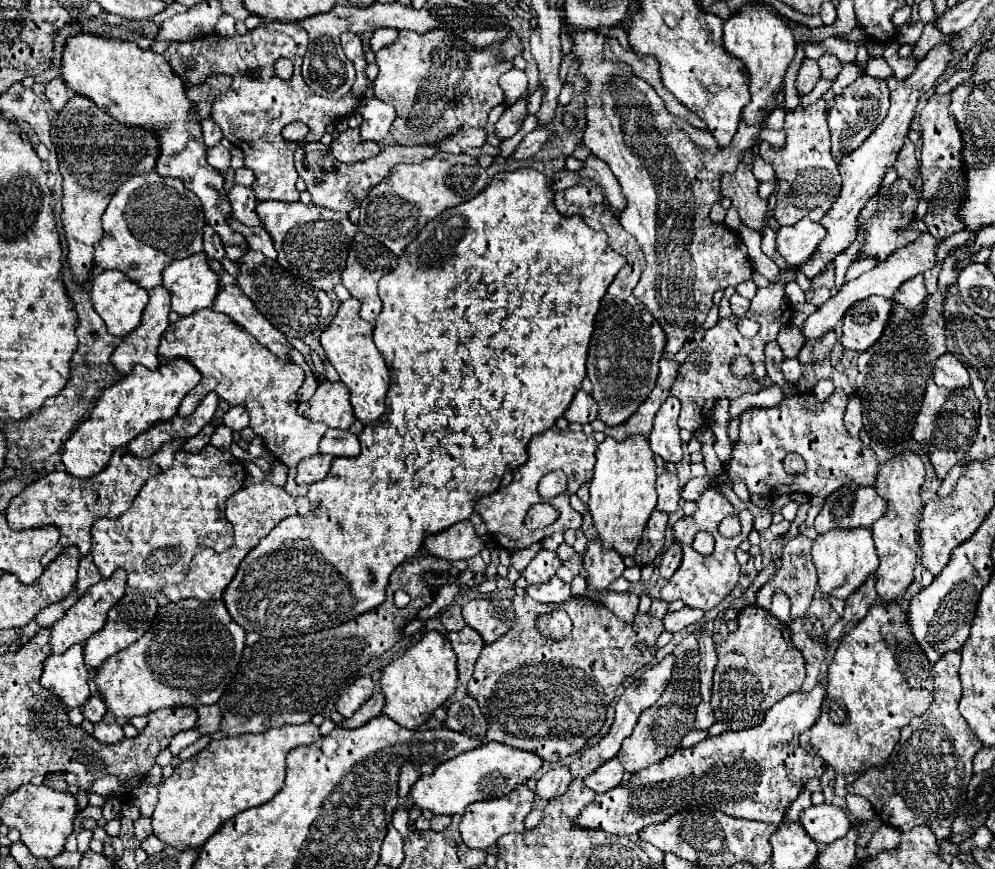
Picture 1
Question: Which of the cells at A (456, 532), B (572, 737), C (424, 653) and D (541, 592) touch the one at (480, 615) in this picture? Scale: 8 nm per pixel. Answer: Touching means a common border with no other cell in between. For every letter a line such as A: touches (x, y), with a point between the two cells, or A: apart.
A: apart
B: touches (512, 624)
C: apart
D: apart

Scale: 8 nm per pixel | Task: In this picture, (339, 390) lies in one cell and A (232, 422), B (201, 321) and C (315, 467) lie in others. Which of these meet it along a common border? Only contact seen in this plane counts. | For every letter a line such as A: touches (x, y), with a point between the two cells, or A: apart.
A: apart
B: touches (316, 422)
C: apart

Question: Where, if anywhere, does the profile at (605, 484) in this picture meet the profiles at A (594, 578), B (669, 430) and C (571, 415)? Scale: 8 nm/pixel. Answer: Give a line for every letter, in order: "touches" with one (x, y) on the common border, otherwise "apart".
A: touches (609, 549)
B: touches (649, 446)
C: apart

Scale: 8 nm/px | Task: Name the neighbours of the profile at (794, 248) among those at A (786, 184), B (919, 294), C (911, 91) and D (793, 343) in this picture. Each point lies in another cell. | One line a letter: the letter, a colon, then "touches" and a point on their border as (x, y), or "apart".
A: touches (800, 219)
B: apart
C: touches (818, 245)
D: apart

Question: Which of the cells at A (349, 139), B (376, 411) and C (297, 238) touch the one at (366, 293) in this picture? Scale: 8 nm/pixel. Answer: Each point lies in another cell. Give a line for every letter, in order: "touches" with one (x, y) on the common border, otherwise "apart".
A: apart
B: touches (359, 310)
C: touches (347, 256)

